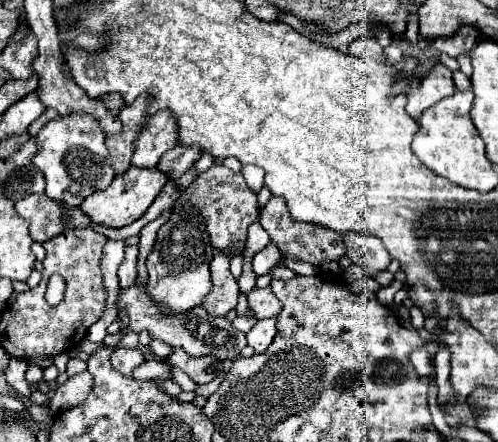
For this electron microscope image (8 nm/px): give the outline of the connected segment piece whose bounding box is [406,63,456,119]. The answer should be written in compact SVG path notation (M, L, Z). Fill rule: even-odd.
M436 63L430 71L426 71L424 79L420 81L420 87L408 91L408 105L406 113L414 119L420 117L420 113L440 99L452 95L456 91L454 81L452 81L452 71L444 67L442 63Z

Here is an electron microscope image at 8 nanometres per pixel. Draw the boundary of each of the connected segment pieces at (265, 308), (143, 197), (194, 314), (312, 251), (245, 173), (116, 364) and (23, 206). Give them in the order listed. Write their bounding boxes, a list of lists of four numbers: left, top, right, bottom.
[[248,287,282,319],[80,167,168,227],[118,287,246,361],[259,197,346,265],[242,165,264,189],[112,349,144,375],[16,193,66,243]]

